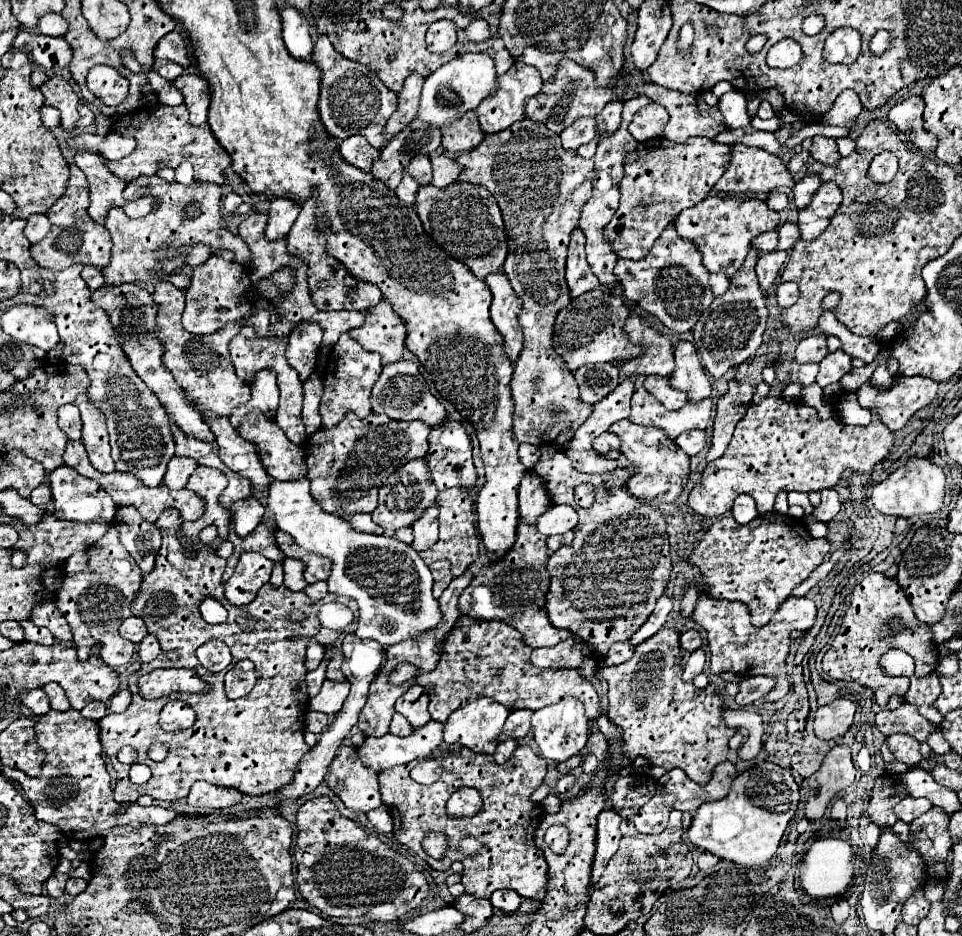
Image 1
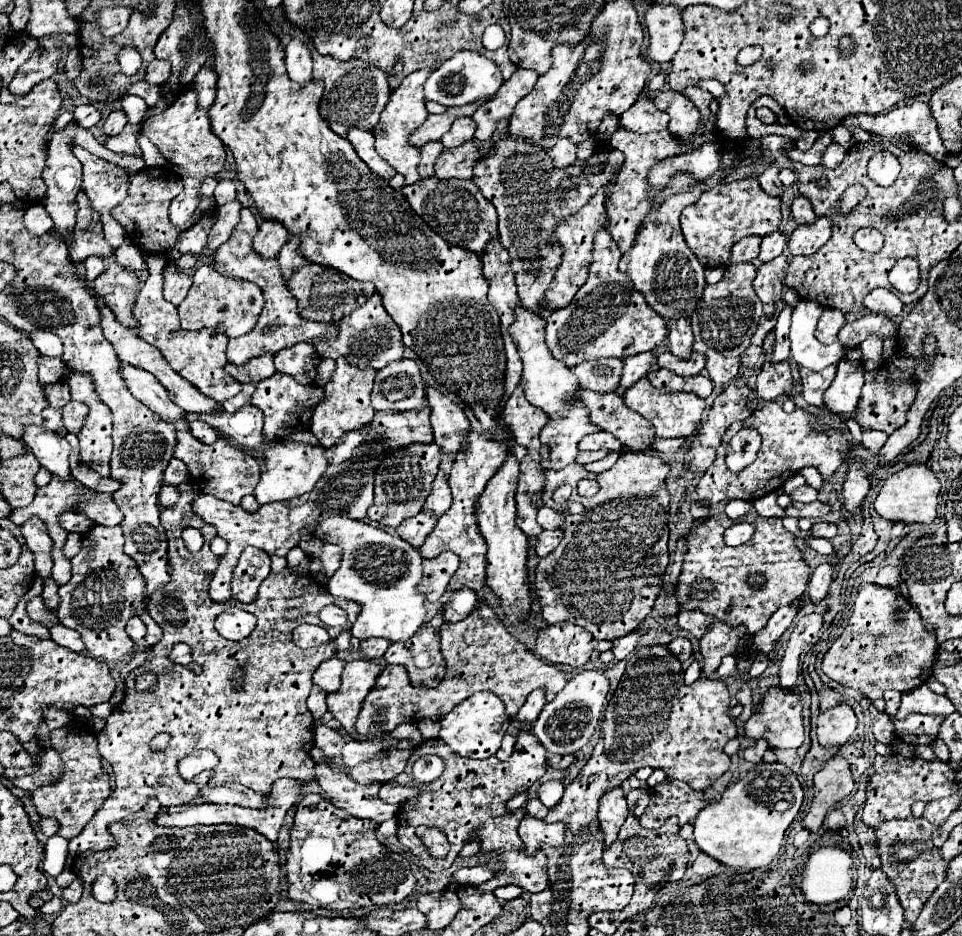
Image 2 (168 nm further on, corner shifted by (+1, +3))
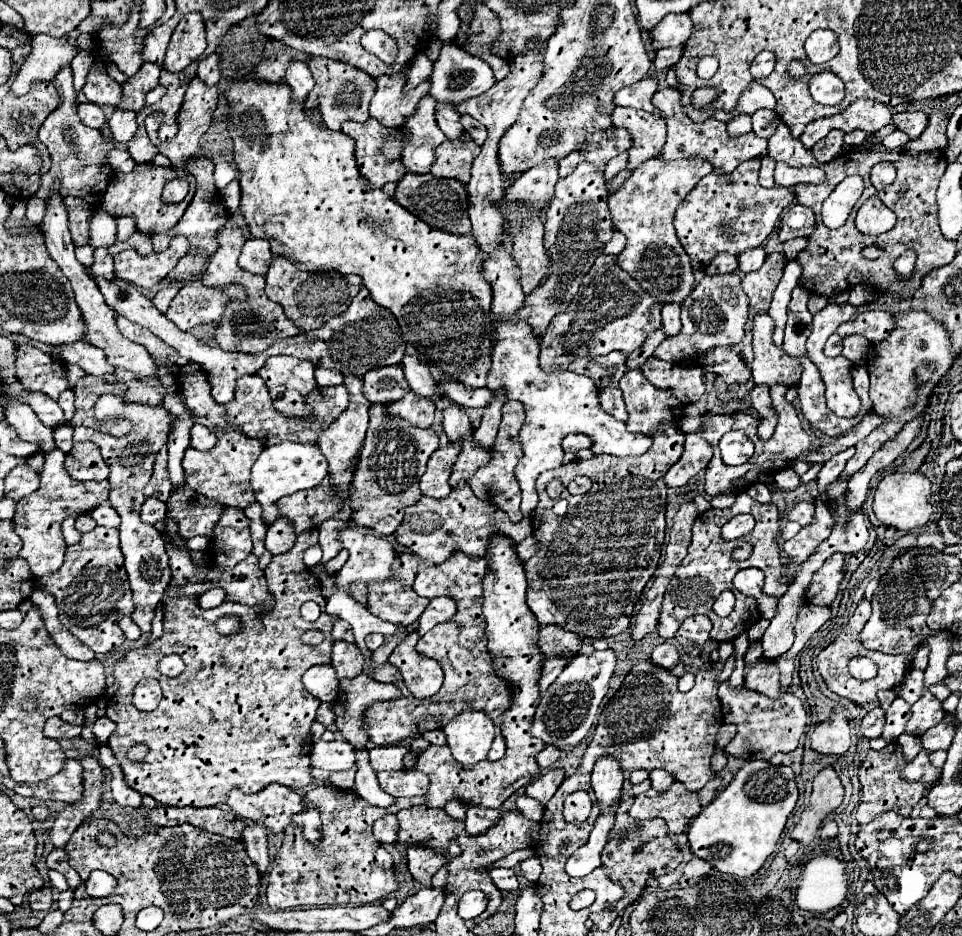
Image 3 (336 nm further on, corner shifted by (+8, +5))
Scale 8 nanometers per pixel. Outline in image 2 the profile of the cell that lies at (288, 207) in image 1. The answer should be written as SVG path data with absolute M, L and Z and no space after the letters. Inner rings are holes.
M264 220L258 234L252 240L252 248L262 258L276 258L280 248L288 242L288 230L282 224L276 224L272 220Z

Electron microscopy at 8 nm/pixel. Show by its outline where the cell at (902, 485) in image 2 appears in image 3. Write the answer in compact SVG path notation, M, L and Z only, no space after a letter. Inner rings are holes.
M893 472L879 482L873 498L873 512L877 520L881 520L885 526L893 526L899 530L915 530L925 526L931 516L929 496L931 496L931 482L927 480L927 476L919 472Z

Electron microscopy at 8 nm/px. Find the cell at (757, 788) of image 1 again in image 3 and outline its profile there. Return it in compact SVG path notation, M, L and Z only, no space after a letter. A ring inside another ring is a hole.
M765 760L747 762L715 800L693 818L689 826L689 848L719 872L747 878L755 874L773 854L787 816L797 804L795 774L789 766L773 766Z

